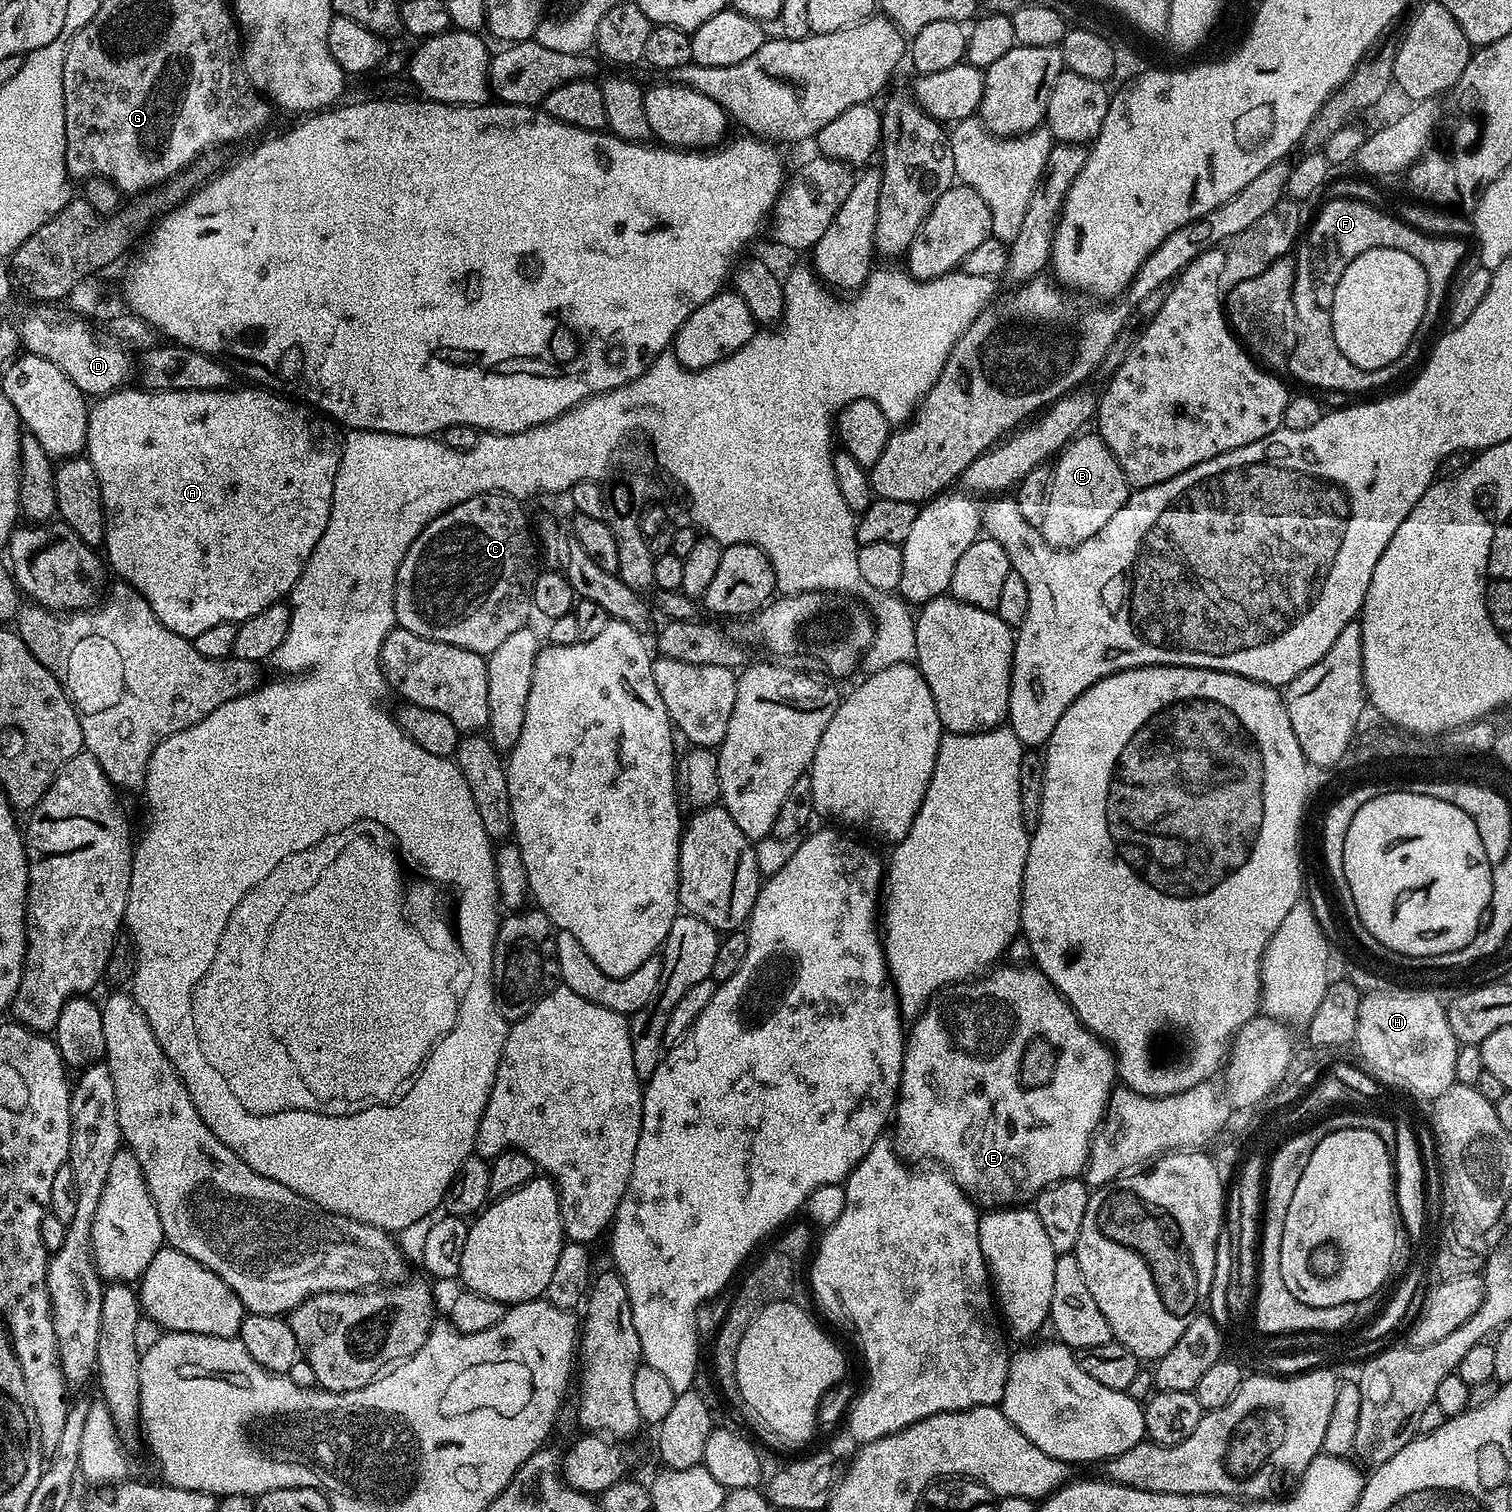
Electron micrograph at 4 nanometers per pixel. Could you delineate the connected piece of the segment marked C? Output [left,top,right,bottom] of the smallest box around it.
[396,492,538,657]

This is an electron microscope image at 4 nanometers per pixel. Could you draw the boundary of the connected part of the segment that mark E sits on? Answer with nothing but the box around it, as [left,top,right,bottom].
[894,966,1117,1209]

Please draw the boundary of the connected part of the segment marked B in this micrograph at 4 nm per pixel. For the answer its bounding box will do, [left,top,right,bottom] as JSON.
[1040,434,1130,548]

